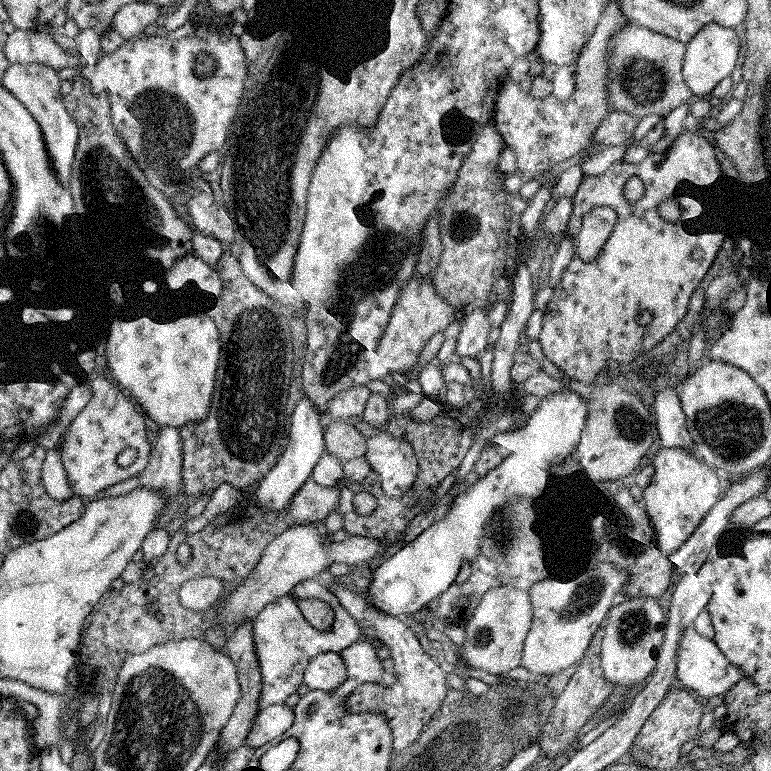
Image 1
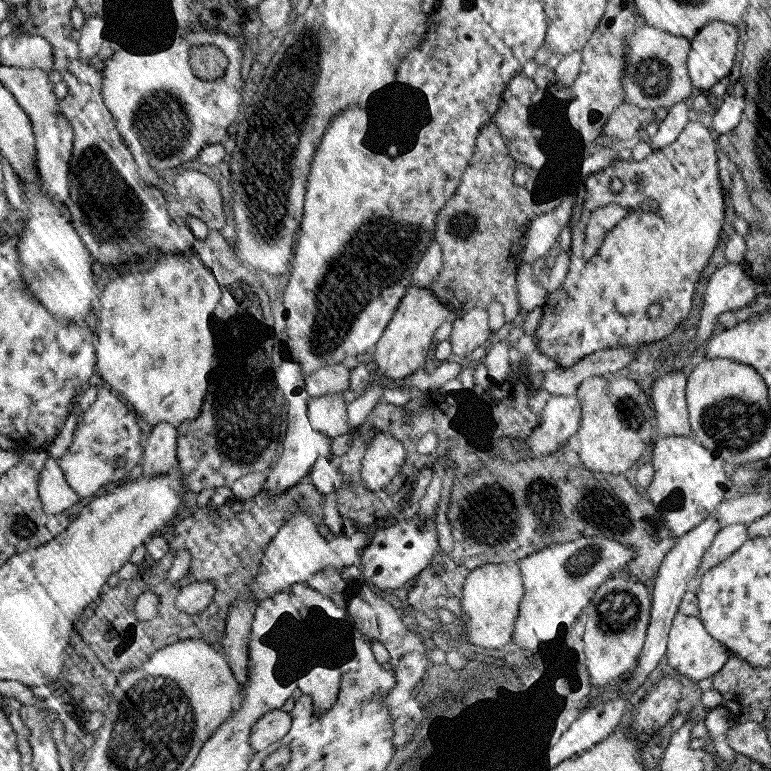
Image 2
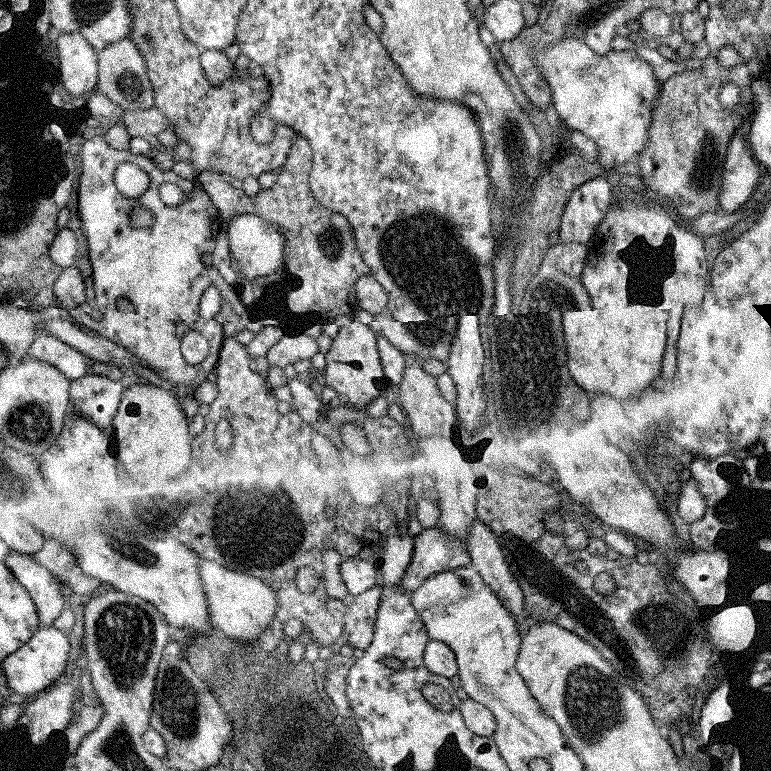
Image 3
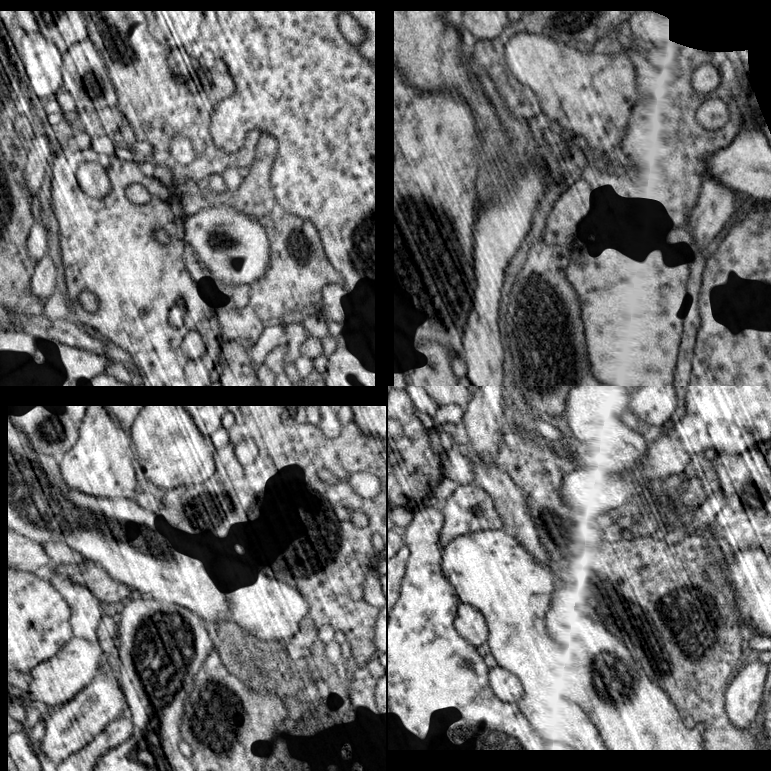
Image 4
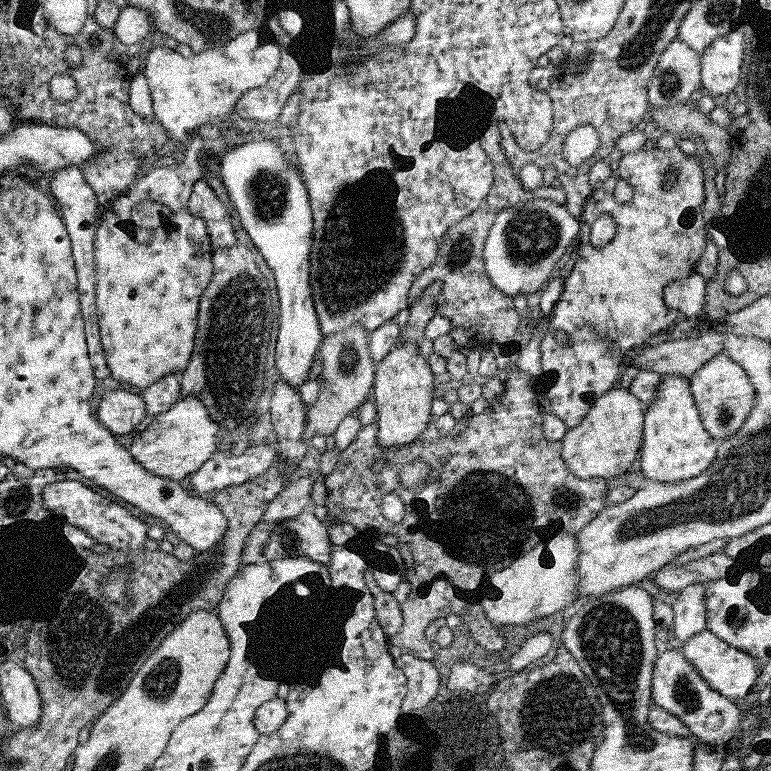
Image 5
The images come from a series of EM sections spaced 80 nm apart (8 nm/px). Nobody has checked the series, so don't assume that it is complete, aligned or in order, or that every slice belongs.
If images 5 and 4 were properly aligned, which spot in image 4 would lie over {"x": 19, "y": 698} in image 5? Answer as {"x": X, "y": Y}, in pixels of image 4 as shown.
{"x": 751, "y": 688}

